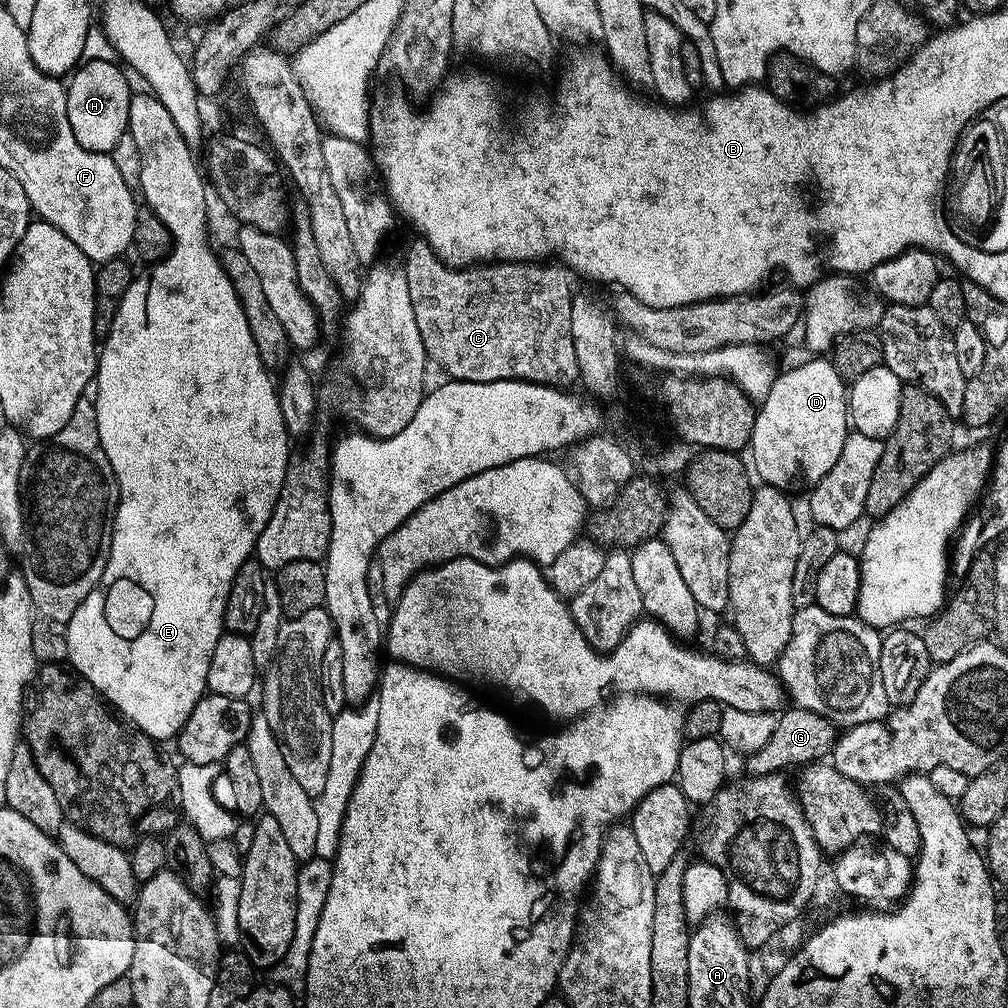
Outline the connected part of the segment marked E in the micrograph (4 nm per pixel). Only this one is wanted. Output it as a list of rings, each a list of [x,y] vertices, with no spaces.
[[[151,94],[133,95],[128,111],[127,135],[134,138],[138,146],[138,154],[142,154],[142,182],[140,192],[143,203],[165,224],[172,233],[172,248],[163,260],[153,263],[147,270],[133,279],[117,308],[109,334],[102,340],[98,352],[98,363],[94,377],[94,403],[98,414],[98,438],[102,450],[106,450],[106,458],[110,458],[110,466],[116,475],[116,484],[120,488],[120,501],[116,507],[116,517],[112,523],[112,545],[110,558],[106,562],[106,570],[102,570],[102,578],[90,594],[74,610],[74,618],[70,618],[68,627],[68,660],[71,667],[79,672],[96,688],[105,701],[129,725],[145,732],[157,742],[171,741],[180,735],[186,718],[190,718],[190,710],[198,706],[198,702],[208,692],[208,663],[214,658],[214,646],[218,646],[224,627],[224,611],[230,594],[230,586],[234,582],[234,574],[238,574],[238,566],[246,562],[255,553],[256,543],[278,502],[278,494],[284,485],[288,473],[290,455],[288,443],[290,437],[280,409],[280,397],[277,385],[271,380],[269,369],[264,367],[262,358],[258,358],[258,346],[254,346],[254,338],[250,338],[250,326],[246,326],[246,314],[242,314],[242,306],[234,294],[234,286],[230,286],[230,278],[226,278],[226,270],[220,264],[219,255],[208,245],[208,236],[204,231],[208,228],[208,196],[206,180],[202,175],[201,165],[194,157],[194,149],[185,142],[182,134],[178,134],[178,126],[174,126],[174,118],[166,111],[166,106],[158,102]]]

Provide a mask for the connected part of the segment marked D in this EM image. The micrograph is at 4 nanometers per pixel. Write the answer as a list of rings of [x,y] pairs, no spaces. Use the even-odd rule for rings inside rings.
[[[808,358],[805,364],[797,368],[788,368],[777,375],[767,392],[763,393],[764,405],[759,405],[754,430],[752,431],[751,467],[761,476],[763,483],[769,488],[779,488],[781,492],[791,493],[791,488],[814,486],[838,462],[838,454],[842,454],[842,446],[850,431],[848,414],[848,393],[846,382],[838,374],[838,370],[828,358]]]

